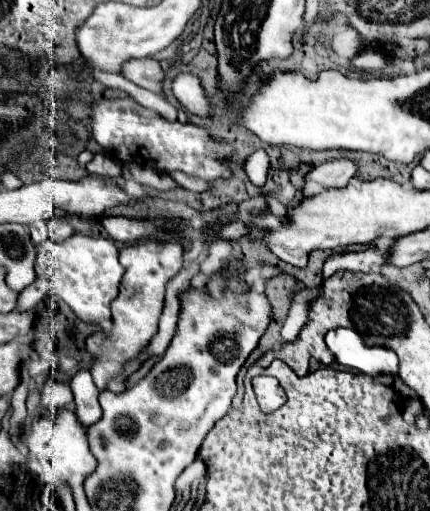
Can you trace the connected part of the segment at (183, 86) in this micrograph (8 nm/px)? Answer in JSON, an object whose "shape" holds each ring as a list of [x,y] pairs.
{"shape":[[[179,74],[173,80],[173,92],[177,100],[181,102],[183,110],[179,110],[179,120],[185,122],[187,114],[197,114],[197,116],[209,116],[209,106],[205,100],[205,90],[199,84],[197,76],[193,74]]]}

